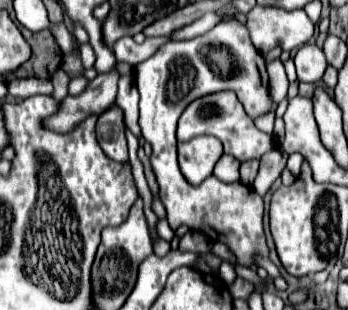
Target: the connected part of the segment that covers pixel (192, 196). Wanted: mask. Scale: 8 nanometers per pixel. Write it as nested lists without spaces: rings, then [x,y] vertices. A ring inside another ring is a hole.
[[[228,20],[220,22],[204,36],[182,42],[166,42],[148,60],[136,64],[134,76],[140,92],[138,124],[142,128],[142,136],[152,144],[150,162],[160,186],[160,200],[168,212],[170,228],[176,230],[178,222],[182,222],[190,230],[222,242],[236,256],[236,264],[250,268],[256,264],[256,258],[268,258],[268,244],[262,228],[262,198],[242,182],[226,184],[216,176],[206,178],[200,186],[190,186],[176,160],[178,116],[182,116],[186,104],[196,98],[232,90],[252,120],[262,114],[276,112],[278,104],[270,96],[264,68],[246,68],[246,32],[248,28],[242,22]],[[190,64],[194,70],[190,70]]]

